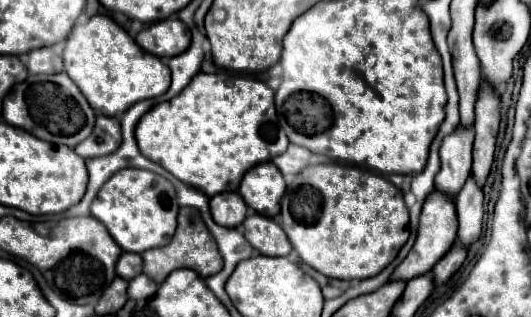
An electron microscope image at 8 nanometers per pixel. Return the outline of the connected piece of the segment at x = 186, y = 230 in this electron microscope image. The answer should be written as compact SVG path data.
M181 208L177 222L179 222L177 224L177 232L171 238L171 244L167 244L163 248L151 248L151 250L141 254L141 258L143 258L143 272L157 284L161 284L173 270L179 270L179 268L191 268L201 278L209 278L209 276L217 274L223 268L223 258L221 258L221 254L217 250L217 244L215 244L211 232L207 230L207 226L201 220L199 210L195 210L195 208Z

